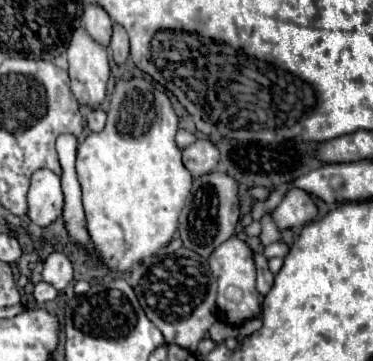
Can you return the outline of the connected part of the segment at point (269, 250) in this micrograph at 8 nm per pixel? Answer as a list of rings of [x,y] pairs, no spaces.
[[[275,242],[275,244],[269,244],[265,248],[265,258],[273,258],[273,256],[281,256],[283,258],[289,250],[291,250],[291,244],[287,244],[287,242]]]

